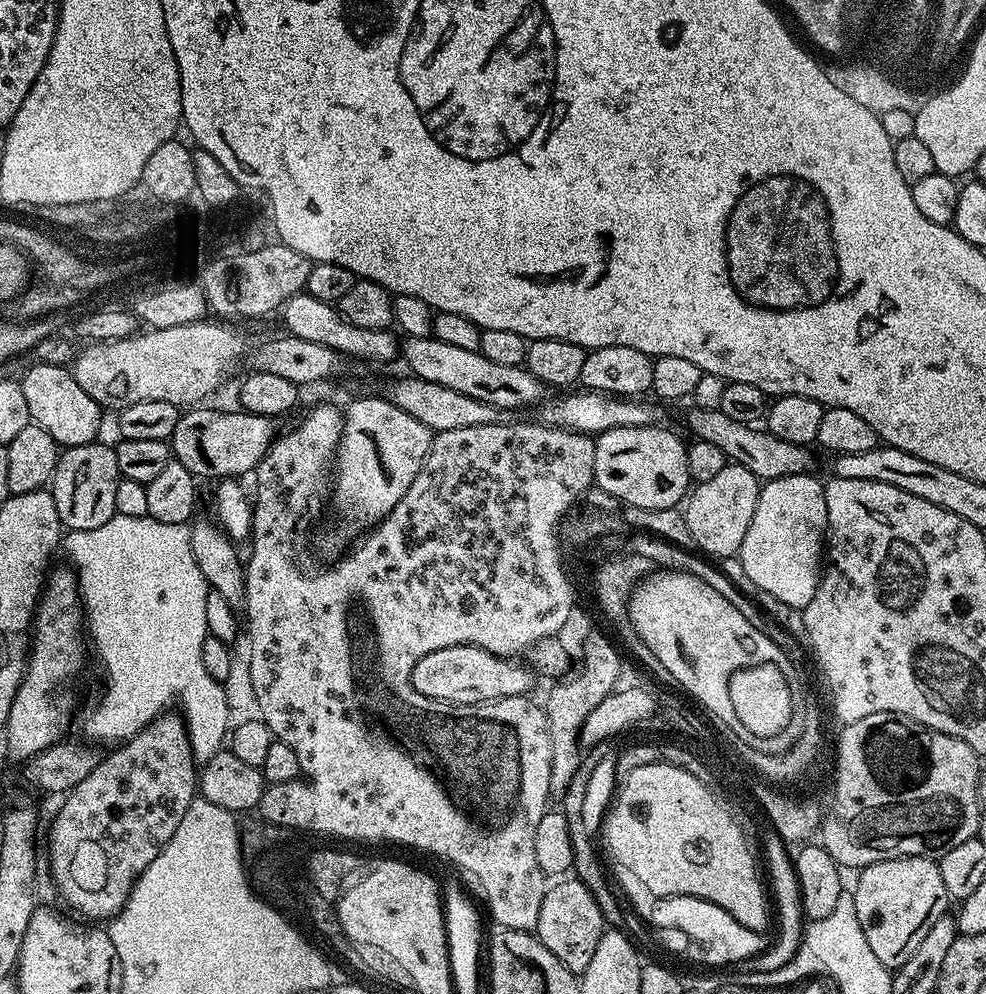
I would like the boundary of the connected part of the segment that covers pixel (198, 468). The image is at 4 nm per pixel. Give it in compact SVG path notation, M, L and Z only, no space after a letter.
M208 406L189 407L181 415L170 441L175 460L197 478L244 478L247 472L255 473L278 435L277 421L243 410L223 412L220 408L204 407Z

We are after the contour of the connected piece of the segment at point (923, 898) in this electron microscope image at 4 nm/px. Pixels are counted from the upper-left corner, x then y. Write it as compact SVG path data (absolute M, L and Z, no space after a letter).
M899 856L896 860L883 860L874 862L870 866L859 869L856 880L856 888L851 889L854 898L854 910L858 914L858 923L862 925L862 934L866 934L866 942L870 950L874 950L874 955L878 957L878 962L890 970L895 970L918 950L922 938L926 938L930 926L938 922L948 911L950 897L946 890L946 885L942 882L940 865L935 859L928 856Z

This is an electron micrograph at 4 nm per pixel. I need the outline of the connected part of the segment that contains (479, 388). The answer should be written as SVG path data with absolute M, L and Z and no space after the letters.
M433 335L426 338L407 337L402 344L402 360L408 363L407 371L411 375L426 382L438 382L438 386L458 390L458 394L478 398L478 402L486 402L486 406L503 408L509 414L515 413L515 408L535 409L545 399L545 384L538 382L538 378L534 378L534 374L530 374L527 368L498 366L498 362L490 362L490 358L486 358L479 351L449 346L447 342L437 340Z

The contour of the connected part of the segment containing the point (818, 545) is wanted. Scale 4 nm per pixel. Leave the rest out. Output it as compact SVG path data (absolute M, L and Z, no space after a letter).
M783 476L767 481L760 489L750 530L746 530L738 553L747 580L766 590L766 594L774 594L778 602L801 610L814 598L814 590L820 585L822 549L828 530L824 484L814 477Z

